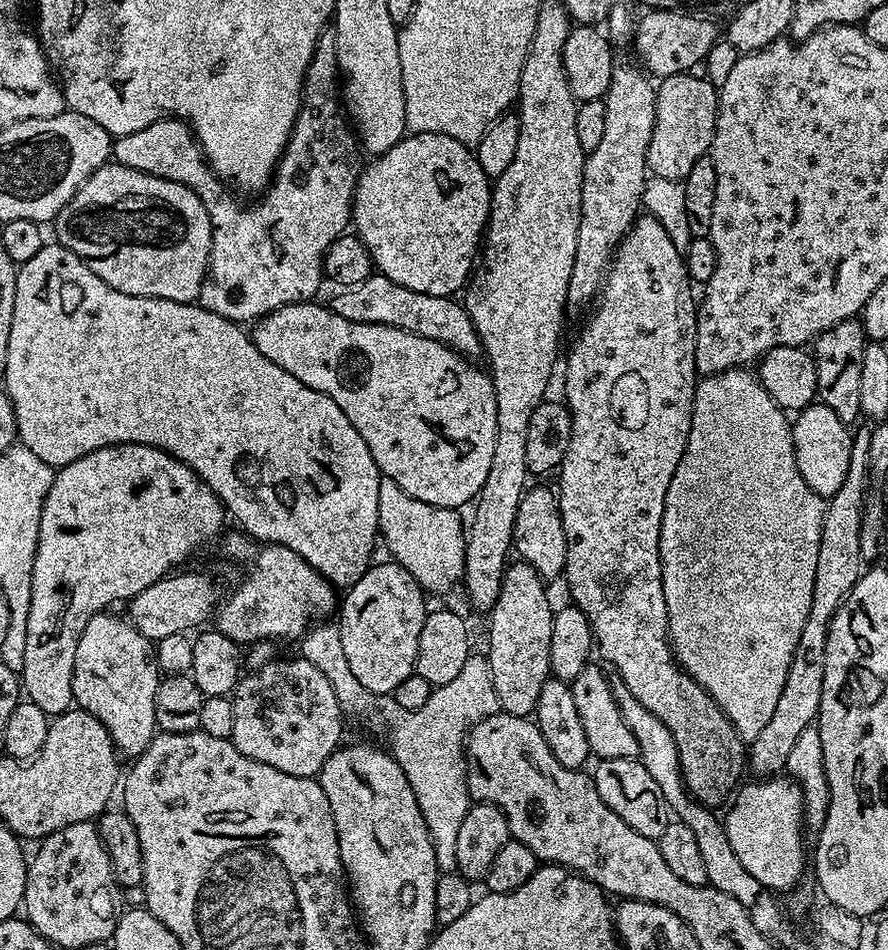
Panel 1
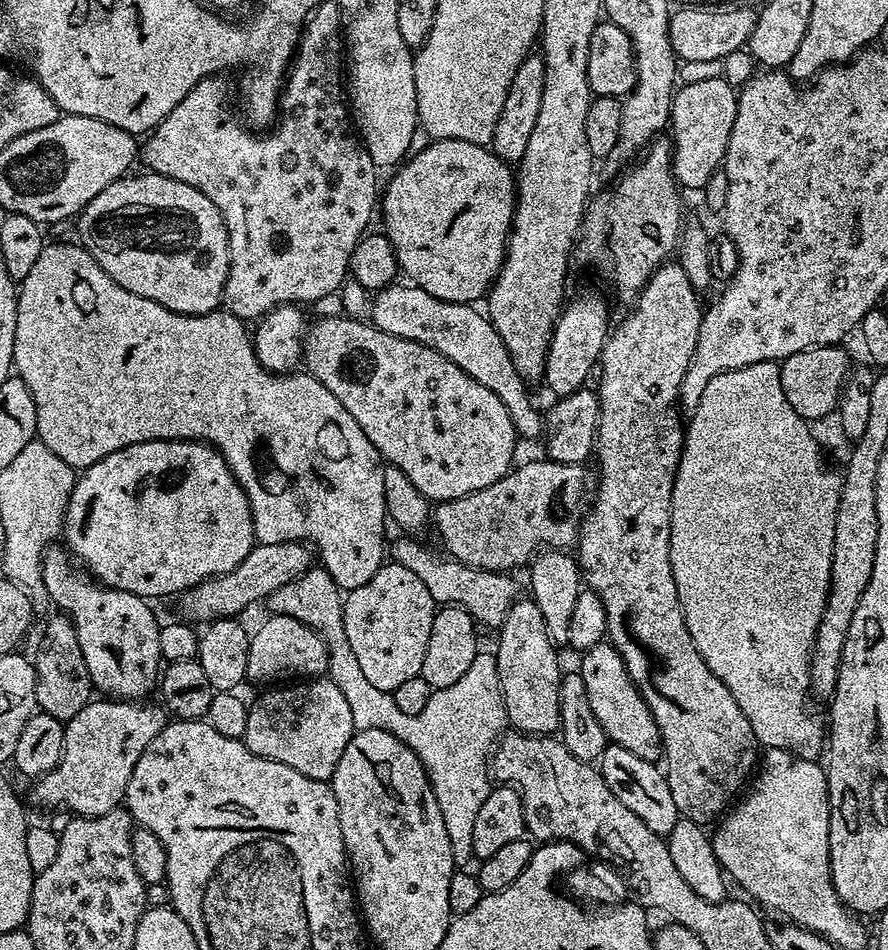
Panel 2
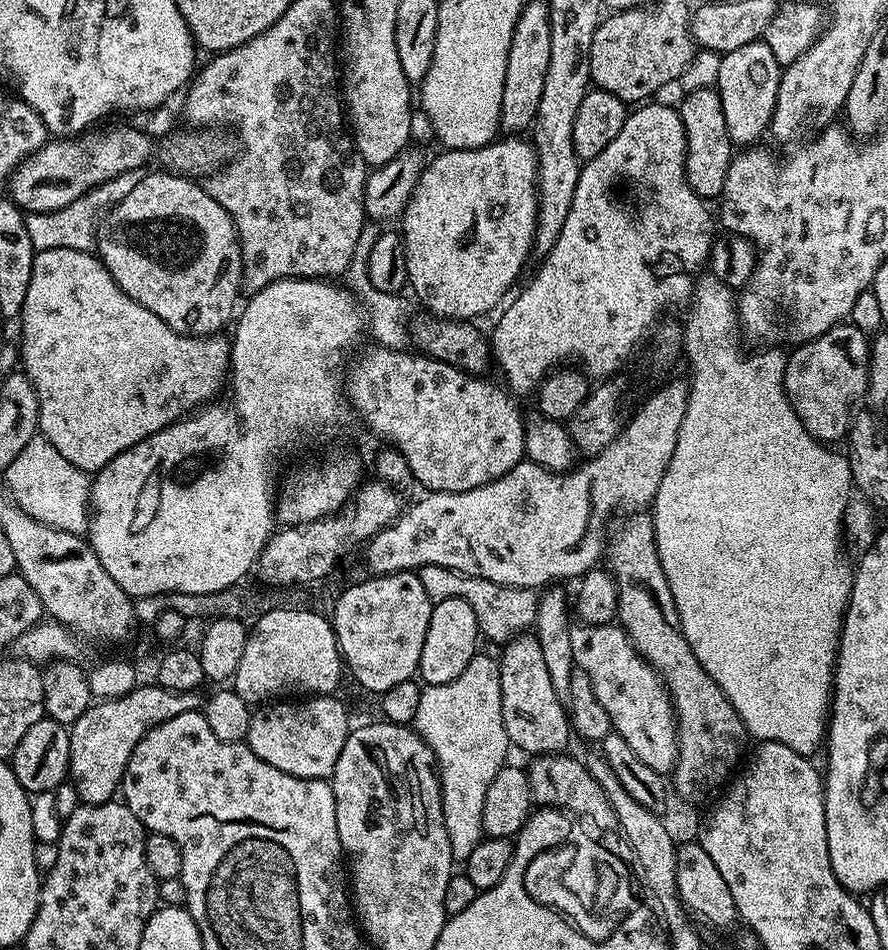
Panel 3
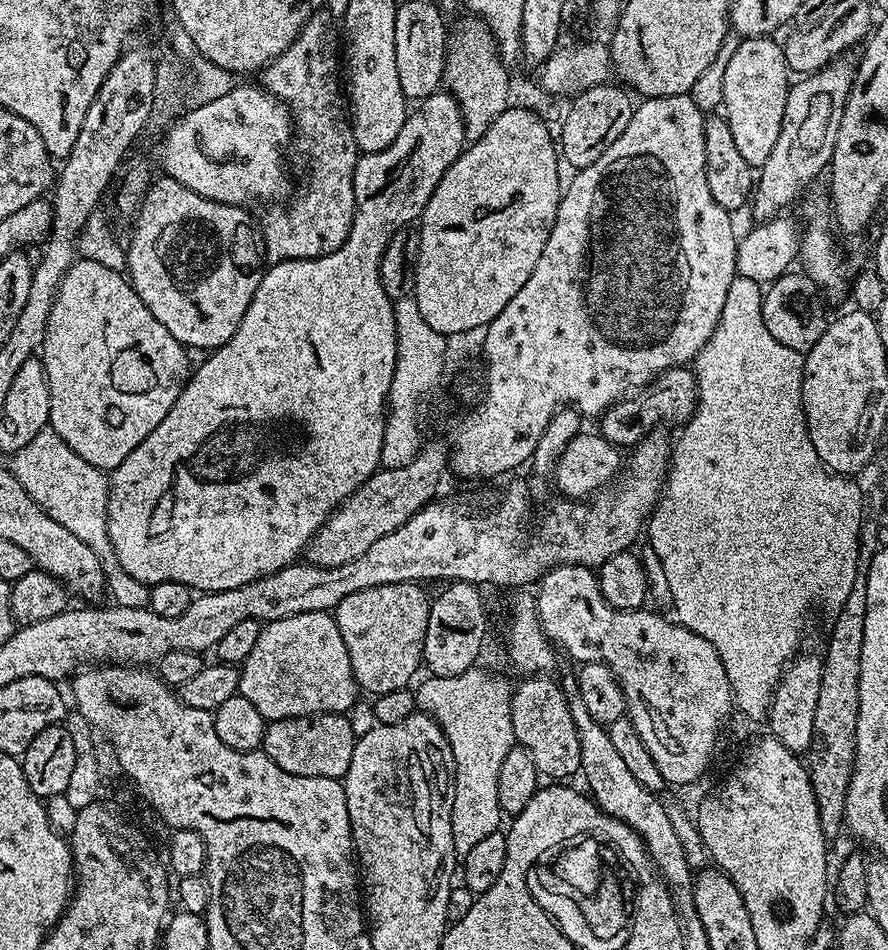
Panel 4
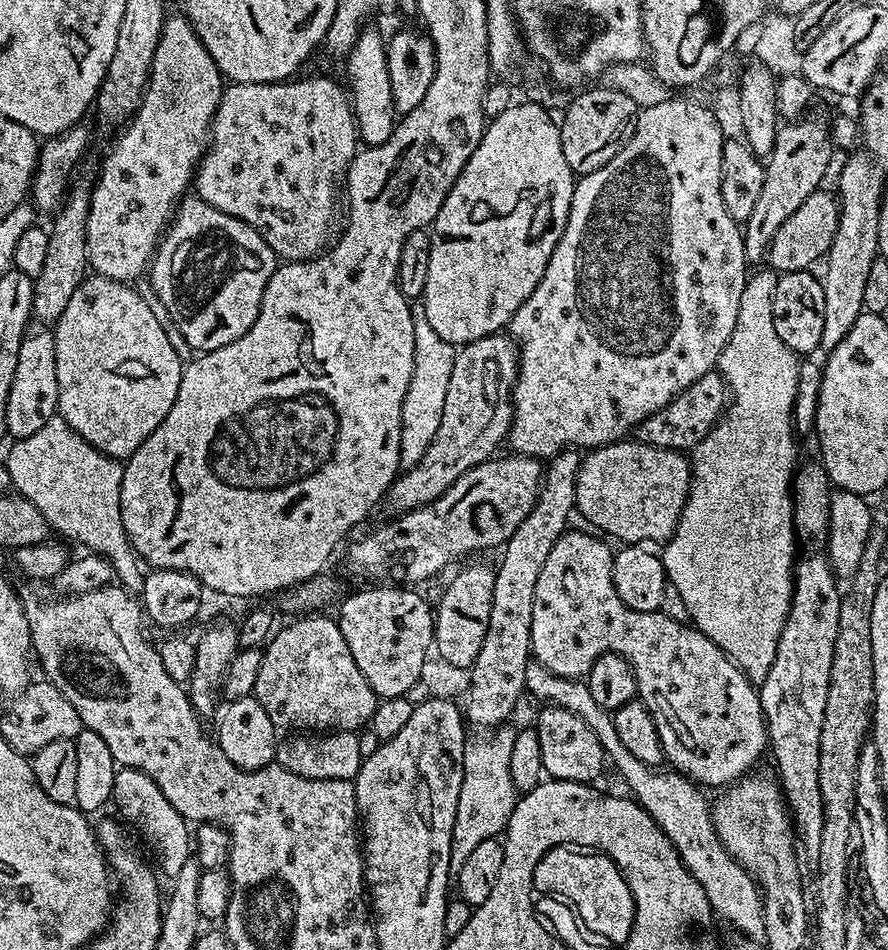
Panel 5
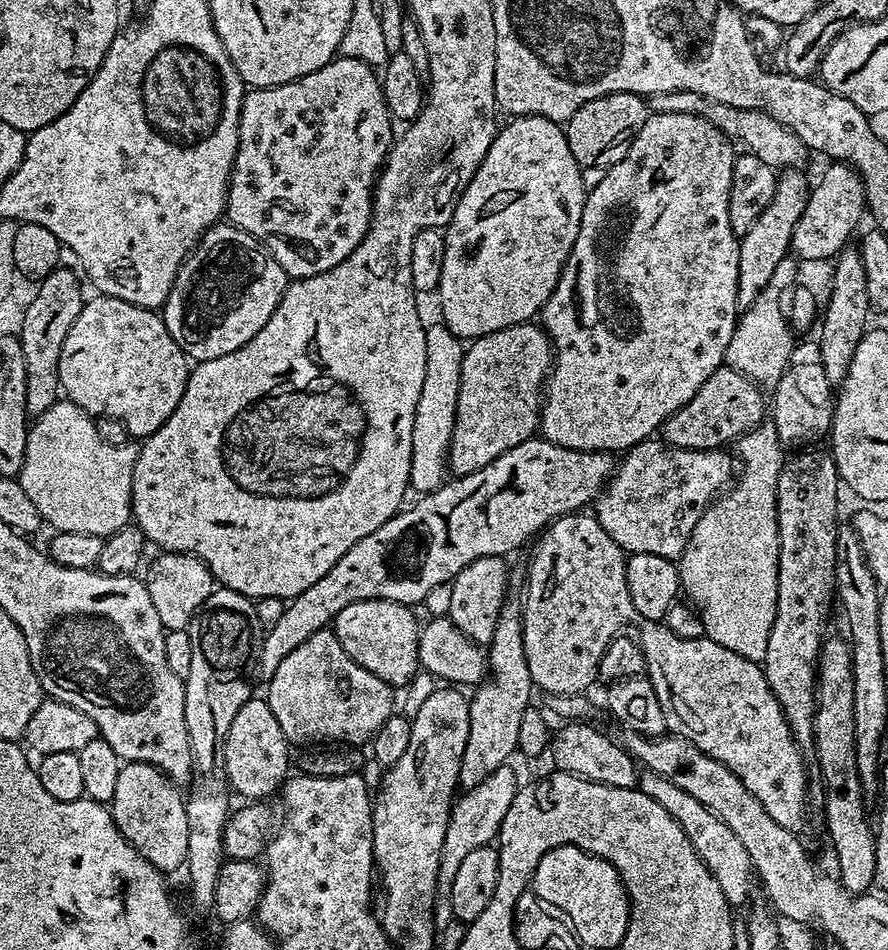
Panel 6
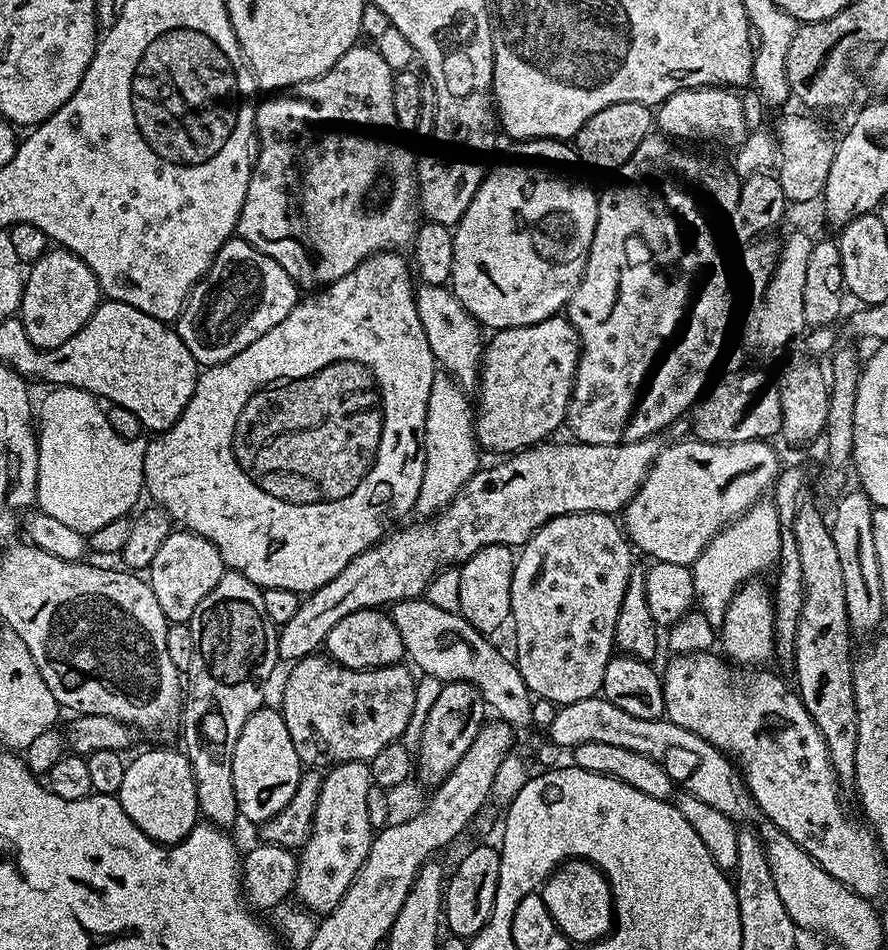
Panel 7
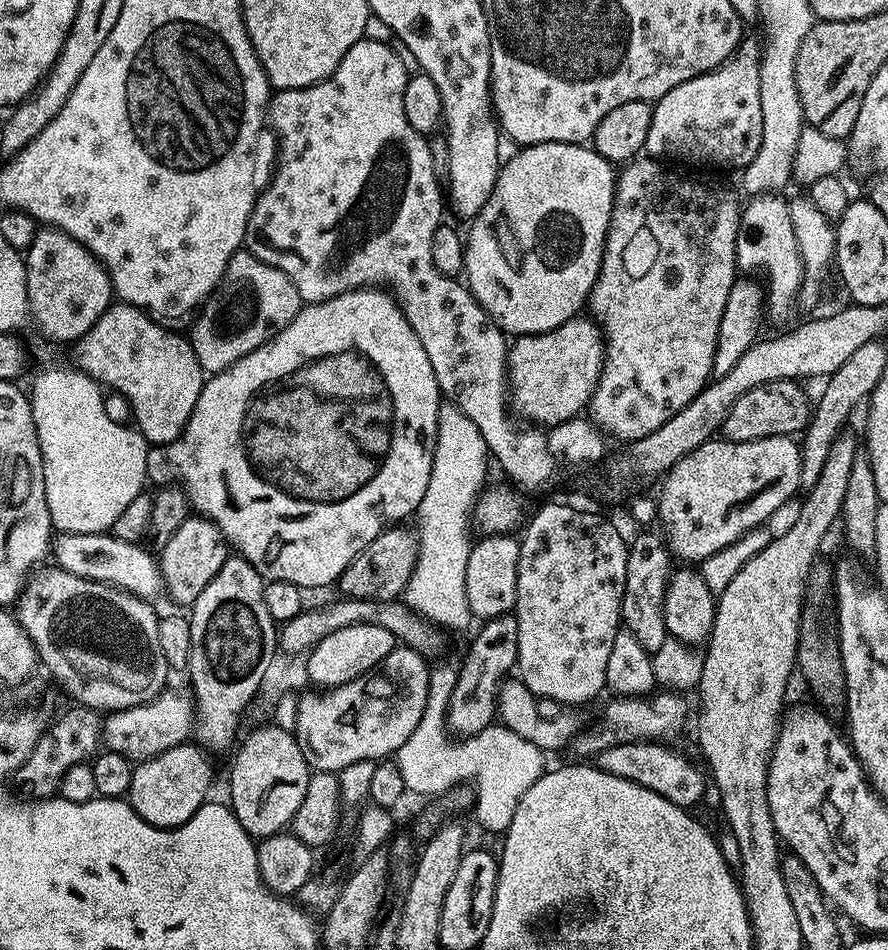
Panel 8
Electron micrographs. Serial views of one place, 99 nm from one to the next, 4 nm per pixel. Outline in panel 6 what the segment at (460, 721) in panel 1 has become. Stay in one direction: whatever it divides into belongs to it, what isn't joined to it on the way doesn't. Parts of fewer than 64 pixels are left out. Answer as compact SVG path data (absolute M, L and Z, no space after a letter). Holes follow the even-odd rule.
M505 766L494 770L490 778L486 778L478 786L467 789L453 803L452 813L448 816L446 842L438 866L436 897L432 907L432 924L436 927L437 933L446 930L446 926L450 926L454 918L454 878L458 874L461 863L472 851L489 847L500 835L500 827L506 818L506 810L510 810L510 802L514 802L518 791L516 776L510 769L511 767Z

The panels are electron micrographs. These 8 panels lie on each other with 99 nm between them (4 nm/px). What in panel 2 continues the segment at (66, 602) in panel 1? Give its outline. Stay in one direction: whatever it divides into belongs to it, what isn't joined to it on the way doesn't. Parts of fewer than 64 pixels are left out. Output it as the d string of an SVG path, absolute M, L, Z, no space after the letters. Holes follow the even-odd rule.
M151 440L150 442L138 442L126 446L122 450L114 450L114 454L106 454L98 462L94 462L89 468L83 469L76 477L76 485L72 487L72 493L68 498L68 505L64 510L64 523L62 536L68 543L67 551L84 560L84 564L93 572L95 579L105 588L117 588L123 592L129 592L135 596L153 598L152 596L172 596L182 593L187 588L207 580L214 576L220 576L223 572L229 572L233 566L246 558L254 547L252 534L251 512L248 503L244 499L244 492L240 484L232 477L232 471L226 466L223 457L211 444L194 440Z

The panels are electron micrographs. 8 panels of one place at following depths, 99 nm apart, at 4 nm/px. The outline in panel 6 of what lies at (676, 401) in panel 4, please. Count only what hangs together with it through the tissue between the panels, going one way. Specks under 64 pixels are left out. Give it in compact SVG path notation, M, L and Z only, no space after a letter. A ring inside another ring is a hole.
M731 366L716 368L714 374L710 374L710 378L702 382L698 394L694 394L694 398L690 398L686 406L674 410L670 418L666 418L662 425L664 443L682 450L711 452L747 436L750 430L761 427L763 420L760 419L766 416L764 396L760 393L760 388L757 381Z

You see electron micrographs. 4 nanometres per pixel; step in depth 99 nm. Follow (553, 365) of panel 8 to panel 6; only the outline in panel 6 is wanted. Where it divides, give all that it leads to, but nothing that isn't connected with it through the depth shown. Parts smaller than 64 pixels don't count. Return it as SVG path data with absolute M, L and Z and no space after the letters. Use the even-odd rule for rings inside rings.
M521 322L494 330L494 334L477 336L465 347L462 358L462 374L458 382L458 406L454 418L454 434L448 447L447 471L453 477L474 474L482 466L490 466L494 458L514 450L522 442L533 439L540 427L542 389L552 371L554 349L547 332L536 322Z

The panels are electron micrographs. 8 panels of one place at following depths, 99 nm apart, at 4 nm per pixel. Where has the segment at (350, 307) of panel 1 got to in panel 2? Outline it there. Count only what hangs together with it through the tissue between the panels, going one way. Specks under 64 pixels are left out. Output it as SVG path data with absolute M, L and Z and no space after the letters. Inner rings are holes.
M411 282L400 283L388 284L371 297L366 316L372 325L386 334L430 346L430 350L454 362L454 366L474 378L478 386L486 386L486 390L490 390L490 394L497 396L498 402L506 406L521 441L532 440L535 436L537 439L542 432L541 409L532 405L528 397L529 385L518 374L502 338L494 330L487 315L481 309L479 312L472 304L446 302L442 298L434 298L434 294L426 294L426 290L417 288Z

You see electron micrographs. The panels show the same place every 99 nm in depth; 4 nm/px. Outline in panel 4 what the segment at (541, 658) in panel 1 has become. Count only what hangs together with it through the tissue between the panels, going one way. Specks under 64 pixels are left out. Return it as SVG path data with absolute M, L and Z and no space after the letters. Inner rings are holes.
M541 674L521 679L520 685L512 688L512 725L516 744L526 749L541 777L552 782L564 782L567 776L576 776L580 771L580 747L578 730L570 718L568 703L559 683L549 675Z

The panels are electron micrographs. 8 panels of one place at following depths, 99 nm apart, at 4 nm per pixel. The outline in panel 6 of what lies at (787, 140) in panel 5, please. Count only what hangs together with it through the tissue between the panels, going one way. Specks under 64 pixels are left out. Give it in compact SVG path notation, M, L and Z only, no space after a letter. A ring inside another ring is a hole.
M789 166L777 175L774 196L767 203L766 210L762 210L754 226L750 226L750 230L746 230L746 234L739 237L737 309L752 307L758 294L762 294L766 282L774 278L778 262L789 259L794 226L798 226L798 218L802 218L802 210L806 210L810 191L810 180L808 184L807 178L799 172L800 170L799 167Z

